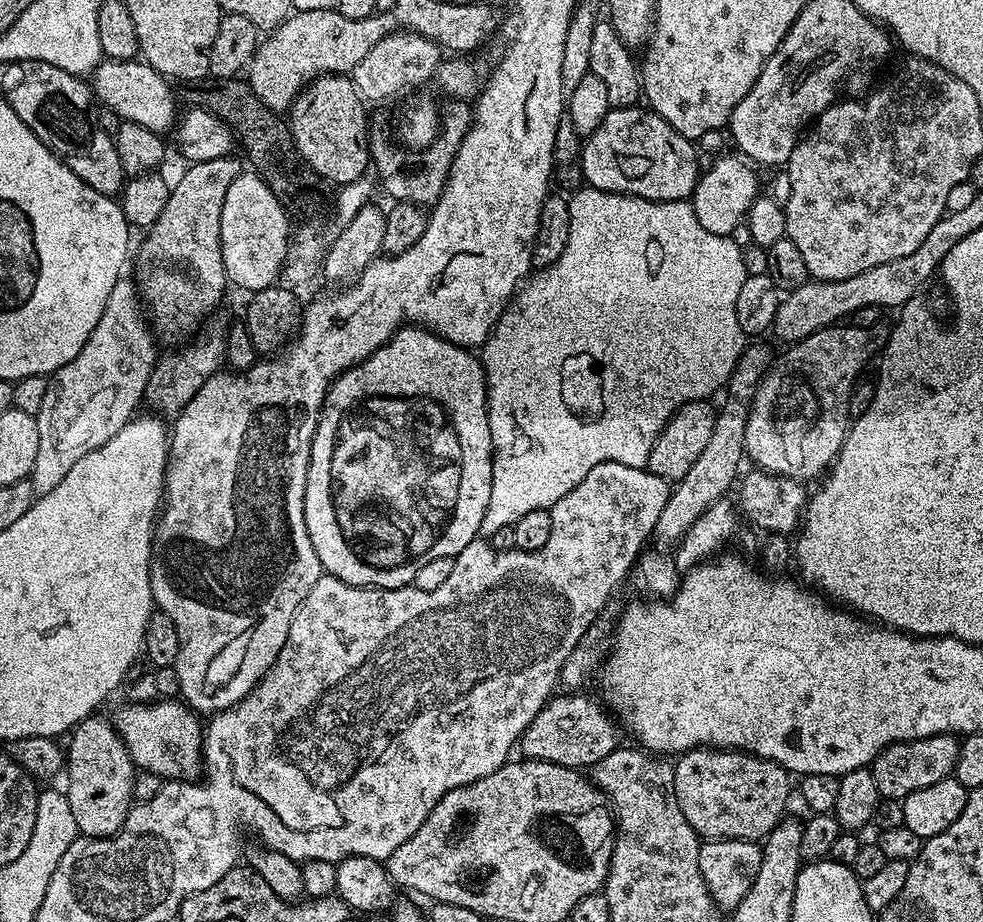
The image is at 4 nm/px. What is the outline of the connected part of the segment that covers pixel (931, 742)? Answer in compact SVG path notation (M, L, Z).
M945 734L903 740L882 749L870 765L881 797L903 802L910 794L914 794L914 790L923 790L926 786L934 786L934 782L949 779L956 770L960 745L961 741L955 735Z

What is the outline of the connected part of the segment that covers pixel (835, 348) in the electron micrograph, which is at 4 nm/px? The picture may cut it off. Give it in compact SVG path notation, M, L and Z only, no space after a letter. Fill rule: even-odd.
M829 326L820 328L814 334L810 334L804 340L797 340L785 350L781 356L775 357L774 363L764 373L760 384L756 387L756 393L752 399L752 409L750 410L750 418L746 424L746 438L744 439L744 451L747 459L753 460L757 469L772 472L775 476L779 476L786 480L799 480L801 482L809 482L816 475L827 473L831 469L837 454L840 452L840 447L844 445L844 439L850 427L850 415L848 416L848 407L852 404L852 387L856 384L856 379L860 376L860 371L864 368L864 363L872 356L872 351L875 350L876 344L872 341L873 333L866 328L854 328L851 326Z

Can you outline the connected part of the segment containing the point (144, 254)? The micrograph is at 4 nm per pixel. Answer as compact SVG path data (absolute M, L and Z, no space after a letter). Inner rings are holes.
M223 156L214 158L210 162L188 164L185 169L180 181L171 185L165 209L147 229L148 237L140 248L140 276L144 279L142 300L146 305L146 316L150 321L150 327L161 341L184 342L195 337L205 323L203 320L219 306L220 299L224 296L224 288L229 287L228 275L222 262L220 215L222 202L226 202L226 190L230 190L230 182L234 182L234 178L240 176L242 165L232 156Z

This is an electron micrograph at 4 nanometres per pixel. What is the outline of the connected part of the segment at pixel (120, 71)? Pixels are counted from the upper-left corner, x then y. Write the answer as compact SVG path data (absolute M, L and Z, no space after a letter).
M140 58L104 60L90 76L90 87L95 99L103 107L114 110L121 121L137 123L138 126L159 134L171 133L178 119L176 96L172 93L171 86L173 87L169 77L163 76L161 72L154 70Z

